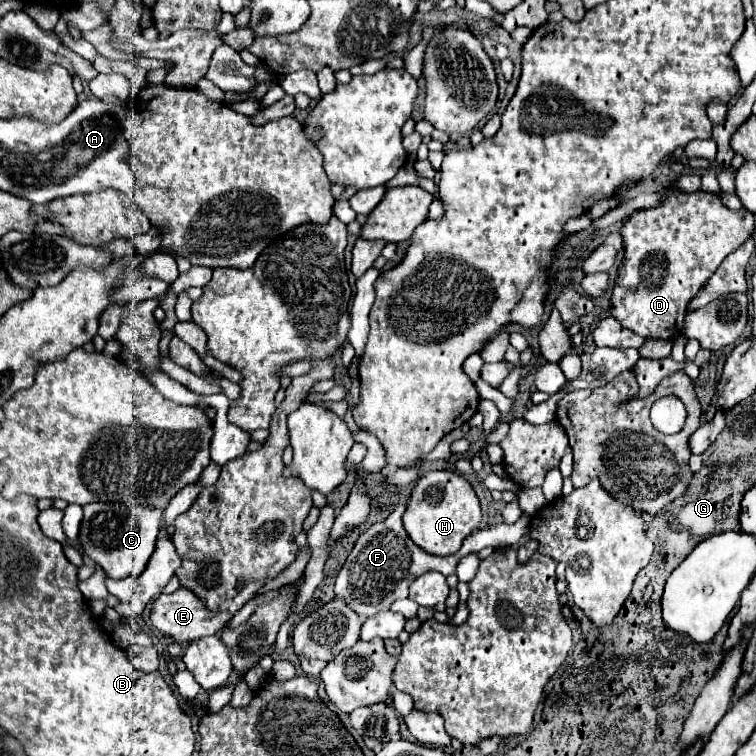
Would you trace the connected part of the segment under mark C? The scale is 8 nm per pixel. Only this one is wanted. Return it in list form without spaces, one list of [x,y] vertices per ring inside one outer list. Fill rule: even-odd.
[[[89,503],[83,507],[85,515],[81,521],[79,541],[83,551],[103,567],[107,577],[125,579],[129,575],[139,575],[151,553],[155,551],[155,541],[159,535],[163,509],[159,507],[139,507],[121,503]],[[101,525],[101,527],[95,527]]]

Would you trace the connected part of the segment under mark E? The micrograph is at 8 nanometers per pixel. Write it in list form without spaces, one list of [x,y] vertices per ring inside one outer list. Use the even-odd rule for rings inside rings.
[[[181,587],[171,595],[159,595],[159,599],[155,599],[155,603],[151,607],[149,619],[155,629],[159,629],[161,633],[167,633],[175,643],[191,643],[193,639],[201,639],[201,637],[223,631],[227,627],[227,623],[233,619],[233,615],[227,611],[221,611],[221,613],[209,611],[199,597],[195,597],[193,593],[189,593]]]

